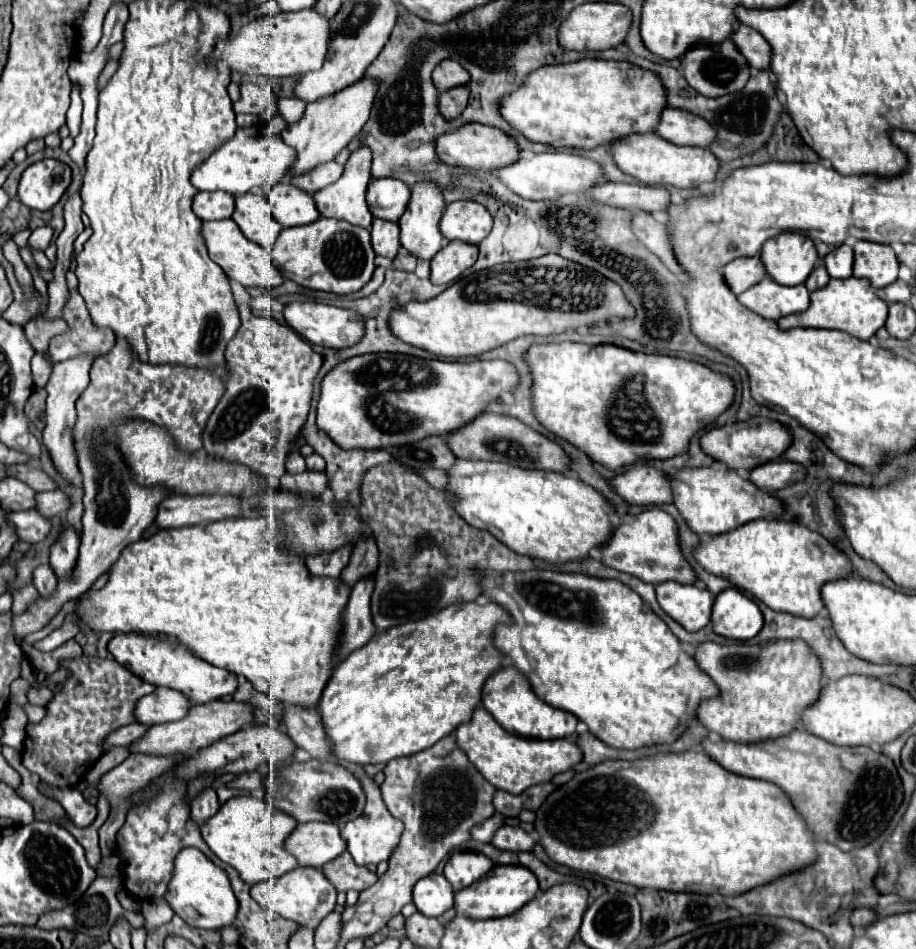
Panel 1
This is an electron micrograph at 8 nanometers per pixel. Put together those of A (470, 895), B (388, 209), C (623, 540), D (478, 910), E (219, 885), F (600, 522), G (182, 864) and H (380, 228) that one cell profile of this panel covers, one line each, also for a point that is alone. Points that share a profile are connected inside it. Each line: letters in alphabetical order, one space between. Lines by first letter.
A D
B
C
E G
F
H

